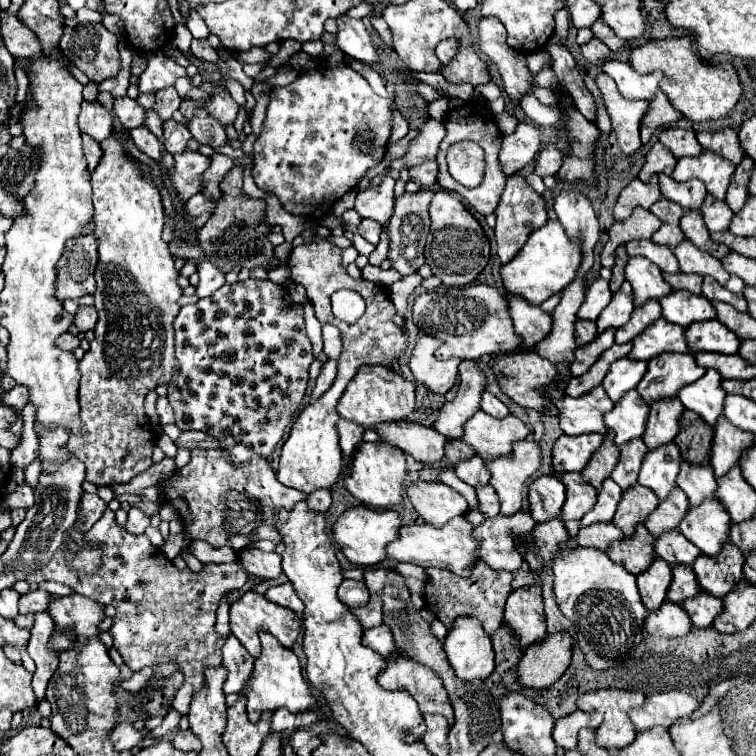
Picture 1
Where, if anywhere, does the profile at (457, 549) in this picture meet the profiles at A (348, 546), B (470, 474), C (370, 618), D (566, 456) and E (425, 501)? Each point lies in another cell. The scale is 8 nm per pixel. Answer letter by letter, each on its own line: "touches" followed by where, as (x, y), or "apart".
A: touches (392, 541)
B: apart
C: apart
D: apart
E: touches (443, 524)

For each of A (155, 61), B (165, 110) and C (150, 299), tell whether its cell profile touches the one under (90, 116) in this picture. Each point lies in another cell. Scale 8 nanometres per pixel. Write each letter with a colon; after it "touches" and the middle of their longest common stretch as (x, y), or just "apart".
A: apart
B: apart
C: touches (107, 138)

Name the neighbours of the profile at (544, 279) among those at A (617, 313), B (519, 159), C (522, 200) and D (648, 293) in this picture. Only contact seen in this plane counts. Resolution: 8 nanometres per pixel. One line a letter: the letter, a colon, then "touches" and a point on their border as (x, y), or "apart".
A: apart
B: apart
C: touches (526, 242)
D: apart

